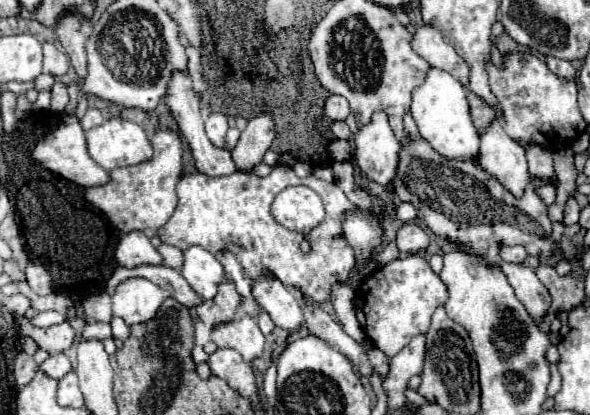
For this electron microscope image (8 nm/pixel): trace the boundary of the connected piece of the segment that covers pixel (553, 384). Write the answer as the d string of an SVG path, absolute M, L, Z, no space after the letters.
M551 364L551 382L549 382L549 386L547 386L547 396L551 398L551 396L555 396L559 390L561 390L561 376L559 376L557 366Z

